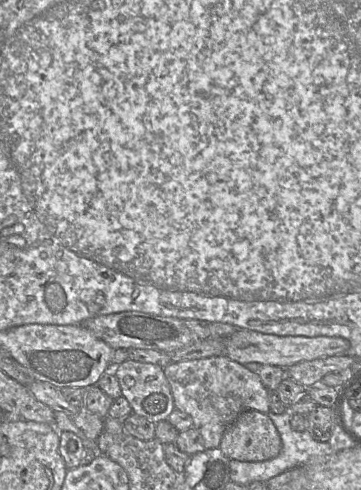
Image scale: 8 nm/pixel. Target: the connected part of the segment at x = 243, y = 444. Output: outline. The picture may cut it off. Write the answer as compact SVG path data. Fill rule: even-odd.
M255 410L242 412L225 430L219 449L230 460L257 462L277 457L282 442L269 415Z

